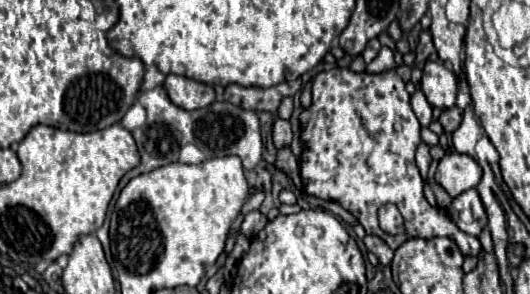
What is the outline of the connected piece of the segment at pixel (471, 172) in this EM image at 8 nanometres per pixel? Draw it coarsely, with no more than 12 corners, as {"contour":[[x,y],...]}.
{"contour":[[448,152],[436,180],[452,198],[474,188],[482,168],[472,156]]}

